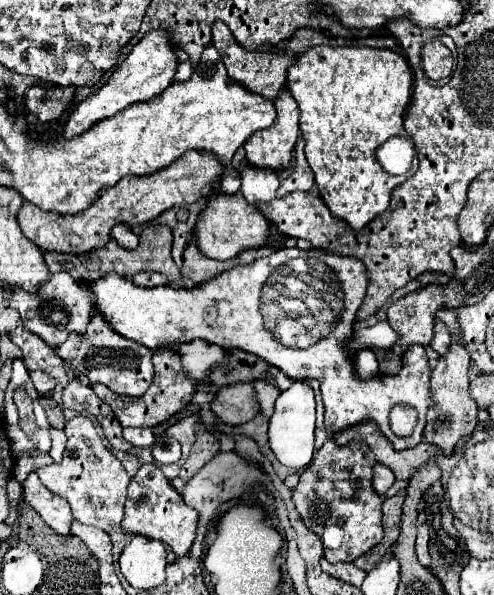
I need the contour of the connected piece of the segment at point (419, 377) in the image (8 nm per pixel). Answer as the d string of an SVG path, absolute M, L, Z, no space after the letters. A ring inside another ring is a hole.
M282 248L276 250L268 256L258 258L256 262L248 264L248 266L234 266L232 270L216 276L210 282L204 282L196 288L172 288L172 286L158 286L158 288L140 288L136 286L132 280L126 280L120 274L108 274L96 282L92 282L90 290L94 294L94 304L96 308L100 308L100 312L106 316L106 320L110 322L112 328L116 328L118 334L136 340L138 344L144 344L150 350L156 350L160 344L174 344L174 342L192 342L196 338L206 340L210 344L218 344L224 350L232 350L232 348L240 348L246 350L250 354L256 354L258 358L264 358L268 364L280 368L288 378L294 380L306 380L306 378L314 378L320 382L322 386L322 400L326 406L326 416L324 416L324 426L328 432L340 432L344 428L352 428L362 424L364 420L374 420L378 424L378 428L382 430L382 434L392 442L394 450L406 450L406 448L414 448L422 442L422 432L426 426L426 412L432 406L432 394L430 394L430 364L428 364L428 356L424 346L410 346L406 350L406 354L402 356L402 370L396 375L376 375L369 380L360 380L358 374L354 372L354 364L352 364L352 356L346 350L346 342L352 338L352 328L354 328L354 320L356 320L356 312L366 296L366 288L368 288L368 272L362 260L352 258L352 256L340 256L340 254L332 254L332 252L324 252L324 250L312 250L312 256L324 260L340 278L342 282L342 290L344 290L344 310L342 310L342 318L336 322L336 328L324 338L320 340L320 344L312 344L312 348L306 348L304 352L296 350L296 348L284 348L284 344L280 344L280 340L276 340L276 336L272 336L272 332L268 332L264 328L264 318L260 314L260 292L262 292L262 284L266 282L268 274L280 266L286 264L292 258L304 256L304 250L300 248ZM398 404L408 404L418 412L418 422L416 428L410 436L398 436L392 432L390 428L390 410Z

